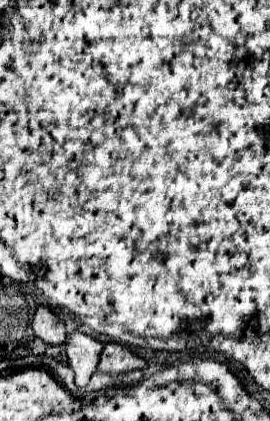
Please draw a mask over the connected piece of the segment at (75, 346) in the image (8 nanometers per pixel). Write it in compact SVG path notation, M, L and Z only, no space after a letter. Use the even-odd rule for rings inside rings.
M75 331L69 335L65 347L67 347L69 367L75 373L75 381L89 381L91 375L97 371L103 343L85 333Z

